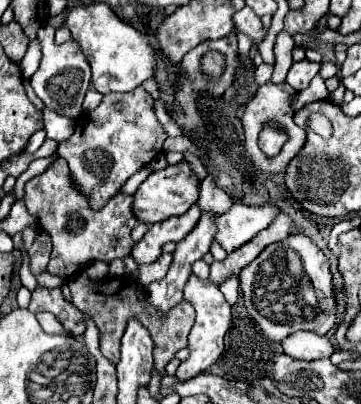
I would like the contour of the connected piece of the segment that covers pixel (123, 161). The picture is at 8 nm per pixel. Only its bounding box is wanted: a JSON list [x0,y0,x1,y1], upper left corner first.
[58,86,166,210]

